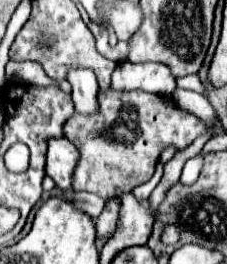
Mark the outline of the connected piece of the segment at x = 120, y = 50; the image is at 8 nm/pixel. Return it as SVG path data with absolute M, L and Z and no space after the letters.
M121 42L121 44L117 44L113 50L109 48L107 58L113 60L113 62L117 62L117 64L127 62L127 60L129 60L129 42Z

